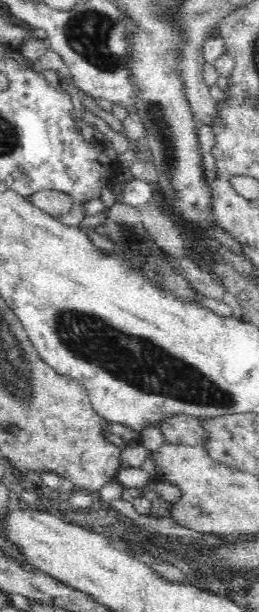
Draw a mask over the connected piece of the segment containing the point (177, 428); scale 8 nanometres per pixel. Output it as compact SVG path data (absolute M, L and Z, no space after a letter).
M170 415L160 423L159 428L168 443L202 446L208 441L206 429L200 426L200 418L191 415Z

